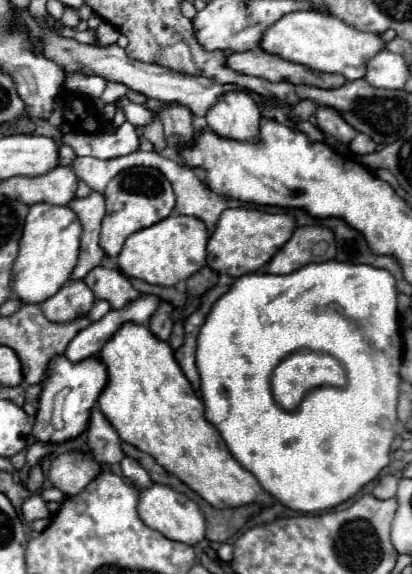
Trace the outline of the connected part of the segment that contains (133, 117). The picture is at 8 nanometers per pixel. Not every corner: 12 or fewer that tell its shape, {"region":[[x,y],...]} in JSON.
{"region":[[123,100],[123,112],[133,126],[153,122],[155,112]]}

